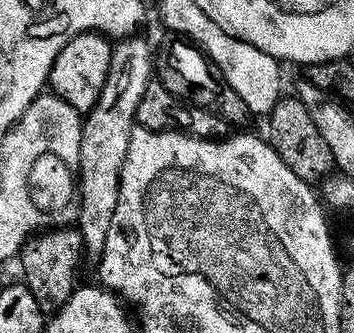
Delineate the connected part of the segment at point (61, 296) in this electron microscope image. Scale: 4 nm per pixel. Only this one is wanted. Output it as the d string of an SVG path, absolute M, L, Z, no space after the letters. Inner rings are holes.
M74 227L39 231L22 244L16 261L22 264L22 273L26 276L23 277L24 283L28 291L32 291L36 303L40 303L43 313L53 315L64 307L65 301L79 284L78 268L84 265L82 236Z

